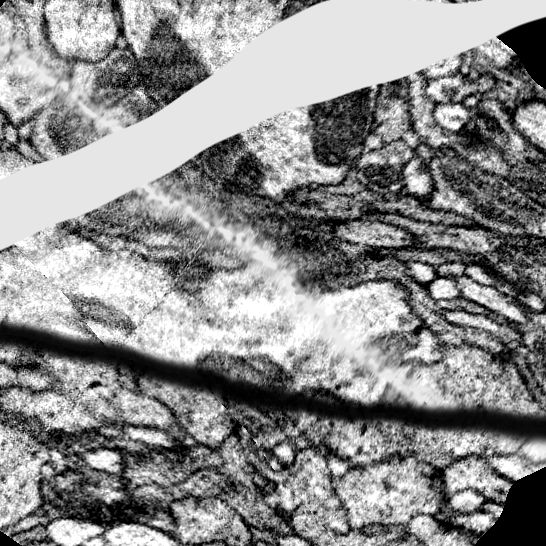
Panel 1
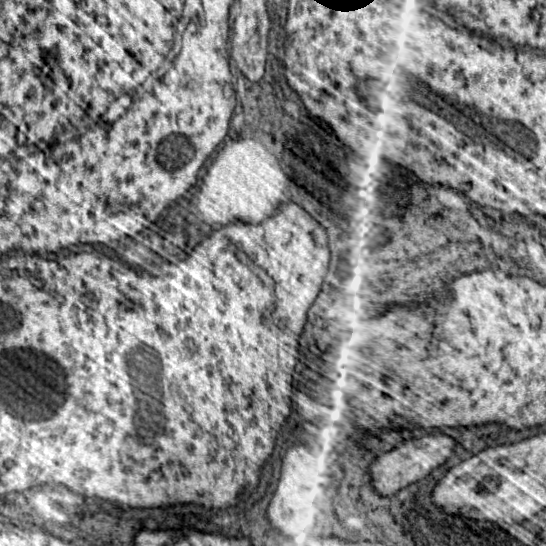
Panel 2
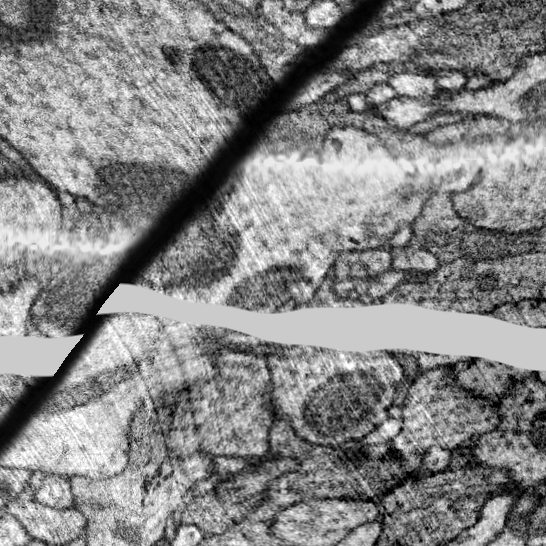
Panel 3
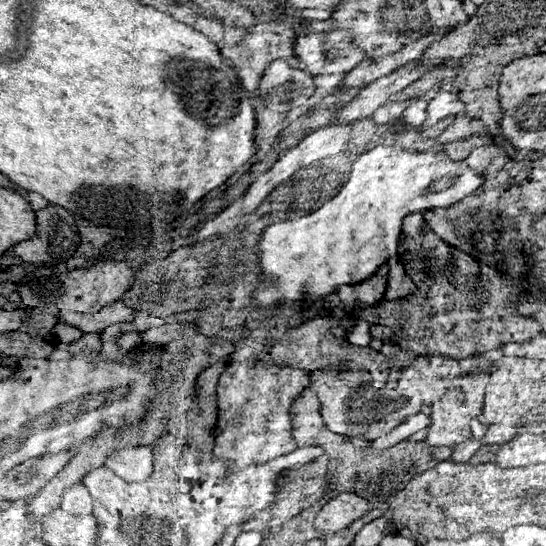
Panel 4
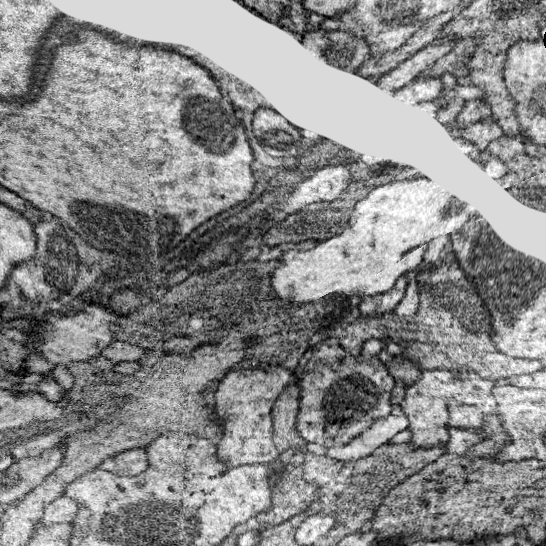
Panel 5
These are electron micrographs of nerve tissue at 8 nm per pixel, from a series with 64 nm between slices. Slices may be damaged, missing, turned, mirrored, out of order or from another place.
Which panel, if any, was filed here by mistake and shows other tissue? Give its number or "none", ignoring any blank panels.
2

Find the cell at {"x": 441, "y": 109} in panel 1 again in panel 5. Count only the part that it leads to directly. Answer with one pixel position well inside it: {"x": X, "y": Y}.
{"x": 326, "y": 5}

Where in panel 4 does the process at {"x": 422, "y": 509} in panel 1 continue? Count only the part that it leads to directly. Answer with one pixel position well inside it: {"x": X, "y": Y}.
{"x": 543, "y": 348}

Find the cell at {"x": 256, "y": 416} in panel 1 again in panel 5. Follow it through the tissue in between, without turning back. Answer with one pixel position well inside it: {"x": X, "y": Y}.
{"x": 336, "y": 395}

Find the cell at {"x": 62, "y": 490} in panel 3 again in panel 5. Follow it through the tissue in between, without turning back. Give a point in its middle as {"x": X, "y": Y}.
{"x": 63, "y": 511}

